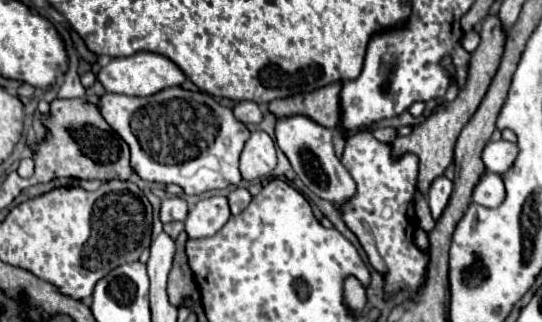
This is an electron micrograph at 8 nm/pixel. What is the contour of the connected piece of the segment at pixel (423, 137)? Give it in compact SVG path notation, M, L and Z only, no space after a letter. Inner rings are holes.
M488 16L482 26L480 26L480 46L470 54L470 66L468 66L468 76L466 76L466 86L462 86L460 94L456 96L456 100L446 102L438 108L436 114L428 116L426 122L418 124L412 128L412 132L408 136L400 136L402 144L400 144L400 152L408 152L408 154L416 154L420 158L420 172L418 172L418 192L428 194L430 184L438 178L444 176L444 170L452 164L454 160L454 144L458 140L458 134L462 130L462 126L472 118L472 114L478 110L490 82L492 76L498 70L500 58L504 52L504 32L500 28L500 20L498 16Z

